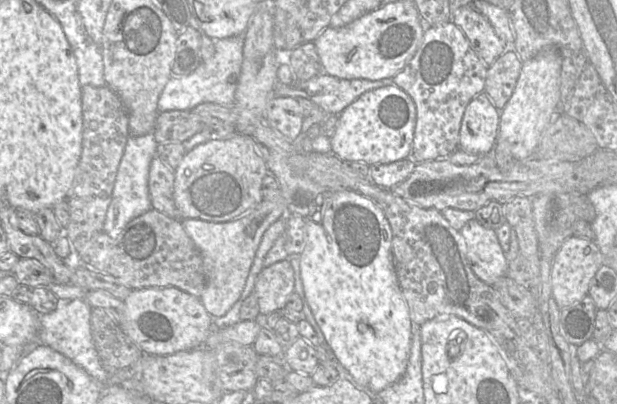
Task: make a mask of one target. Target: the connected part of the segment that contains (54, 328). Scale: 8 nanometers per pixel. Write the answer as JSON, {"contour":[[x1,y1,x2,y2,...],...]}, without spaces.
{"contour":[[84,299,58,300,53,312,38,315,38,342,69,358,98,383,107,385,111,373,102,367,93,343,90,326,91,310,92,307]]}

